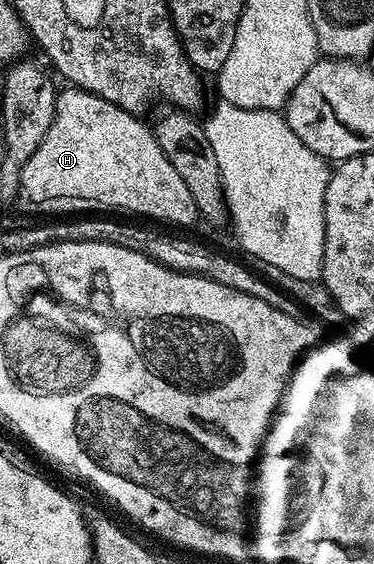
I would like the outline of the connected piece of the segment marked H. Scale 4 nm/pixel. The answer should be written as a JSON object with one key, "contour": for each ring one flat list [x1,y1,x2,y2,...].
{"contour":[[65,86,56,96,54,121,42,137,42,145,20,170,20,191,36,203,48,203,51,199,85,199,100,207,113,207,116,211,129,211,132,215,145,215,160,223,173,223,173,228,184,229,197,222,198,212,190,189,178,177,178,169,170,165,162,145,158,145,153,128,143,122,143,118,131,115,126,109,106,101,81,87]]}

